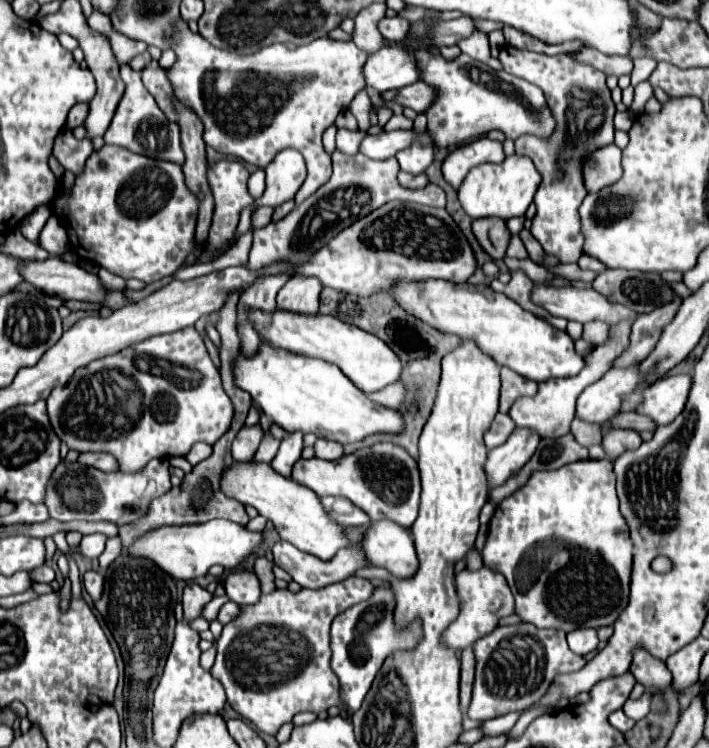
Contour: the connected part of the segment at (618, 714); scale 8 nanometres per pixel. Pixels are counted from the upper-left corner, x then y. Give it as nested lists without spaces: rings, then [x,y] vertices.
[[[622,710],[612,712],[610,718],[608,718],[608,722],[610,722],[614,728],[618,728],[620,732],[628,732],[628,730],[634,726],[634,720],[630,720]]]

